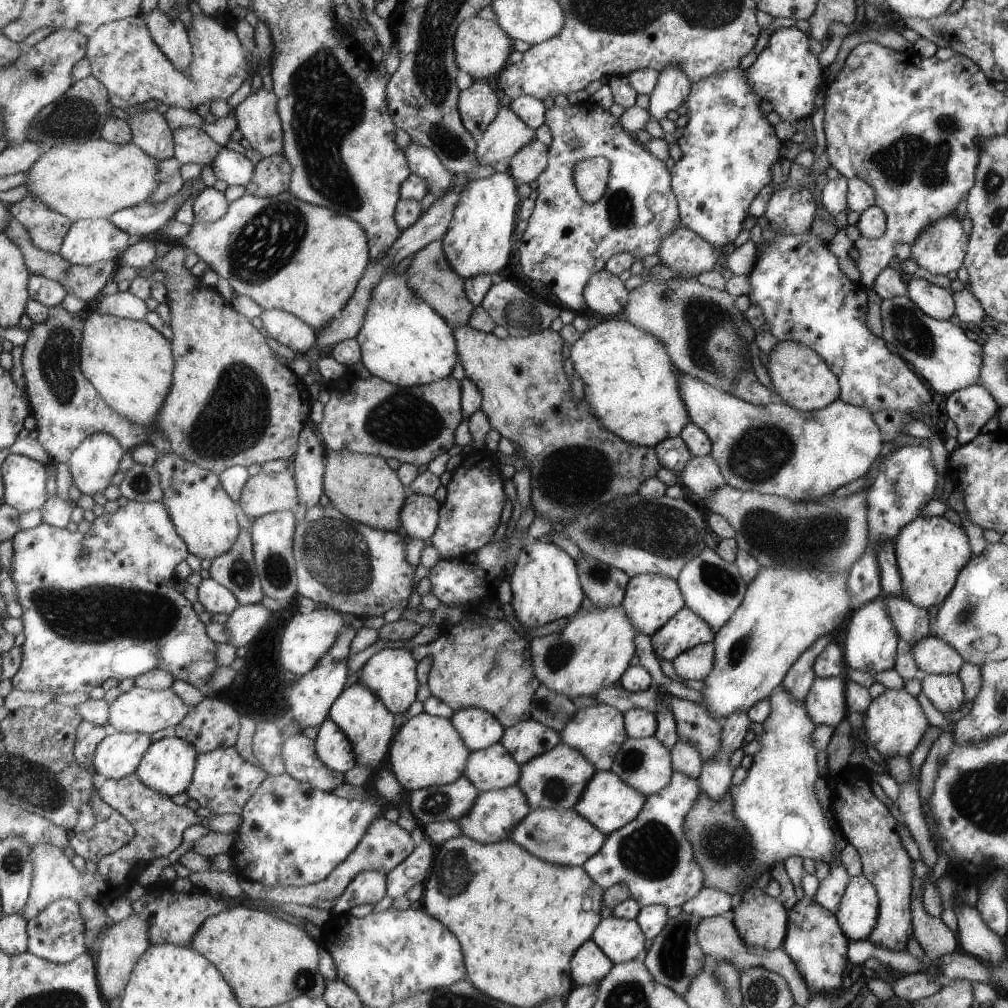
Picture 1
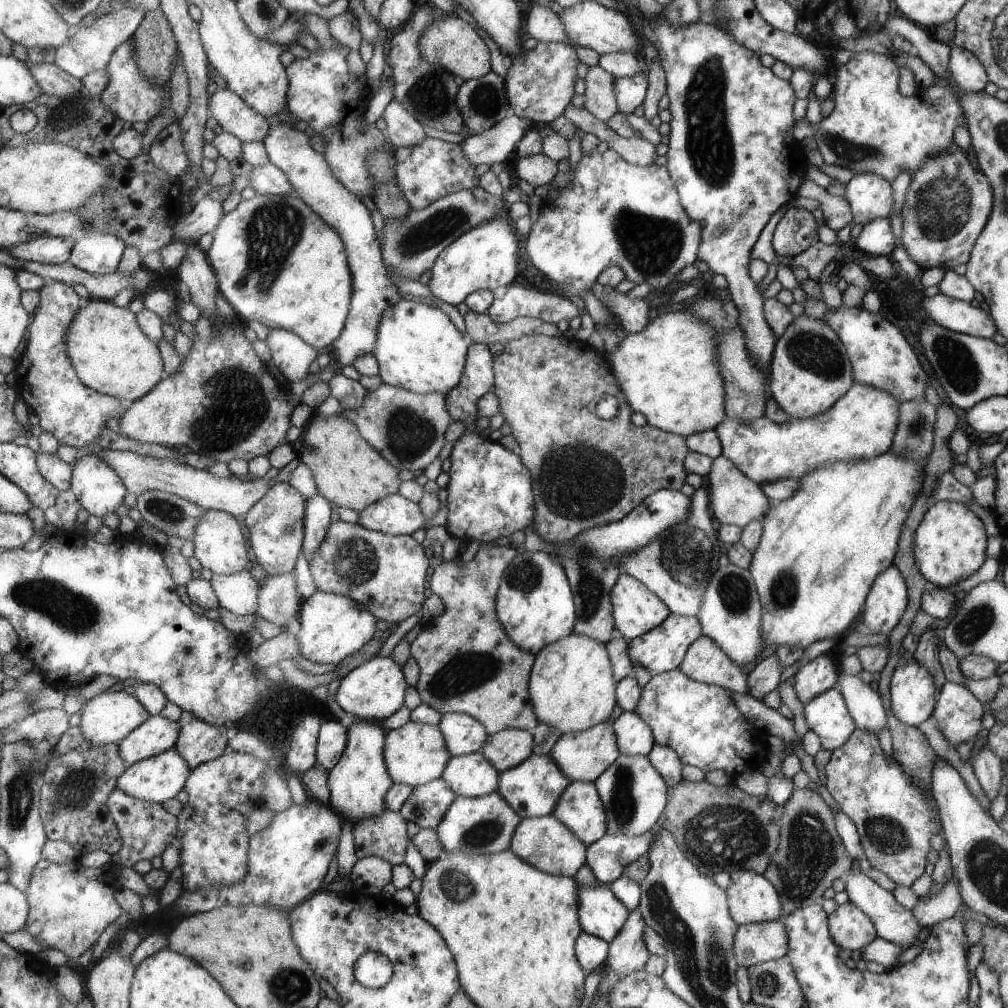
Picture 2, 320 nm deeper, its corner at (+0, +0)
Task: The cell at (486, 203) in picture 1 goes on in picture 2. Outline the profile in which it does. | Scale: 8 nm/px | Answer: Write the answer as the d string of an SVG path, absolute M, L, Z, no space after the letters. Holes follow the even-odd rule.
M506 210L495 219L473 227L450 244L432 268L432 279L428 284L435 298L459 306L473 291L488 291L508 286L517 274L517 238Z

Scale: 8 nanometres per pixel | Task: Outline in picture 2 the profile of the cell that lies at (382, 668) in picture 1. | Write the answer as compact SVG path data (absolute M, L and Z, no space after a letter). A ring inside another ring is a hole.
M377 656L341 678L336 701L344 711L350 712L355 718L379 722L405 706L408 688L403 664L398 663L392 656Z

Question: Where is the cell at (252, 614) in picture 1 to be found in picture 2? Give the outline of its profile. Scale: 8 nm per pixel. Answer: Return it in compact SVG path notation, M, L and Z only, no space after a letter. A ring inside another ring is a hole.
M295 569L286 573L269 576L260 587L261 618L284 627L291 616L298 617L304 602L297 590L297 572Z

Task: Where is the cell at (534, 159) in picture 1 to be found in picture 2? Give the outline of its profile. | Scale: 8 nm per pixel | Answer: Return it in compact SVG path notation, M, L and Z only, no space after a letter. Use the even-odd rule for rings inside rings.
M541 153L520 158L515 166L515 174L519 179L525 180L532 187L550 183L557 172L557 163Z

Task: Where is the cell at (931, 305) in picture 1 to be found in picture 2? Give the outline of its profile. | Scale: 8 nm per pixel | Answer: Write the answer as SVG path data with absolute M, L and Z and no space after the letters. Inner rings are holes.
M941 293L932 298L924 296L920 308L933 323L956 333L991 339L997 332L997 324L982 309Z

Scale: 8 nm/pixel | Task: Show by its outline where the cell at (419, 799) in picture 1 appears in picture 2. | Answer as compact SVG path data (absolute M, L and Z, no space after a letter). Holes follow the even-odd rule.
M441 779L414 787L407 802L400 808L402 815L421 829L436 829L457 794Z

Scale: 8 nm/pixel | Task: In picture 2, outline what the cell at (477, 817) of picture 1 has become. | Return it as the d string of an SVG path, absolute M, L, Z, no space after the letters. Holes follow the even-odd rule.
M495 790L482 797L457 796L436 829L445 851L477 856L509 849L513 831L519 825L520 819Z

